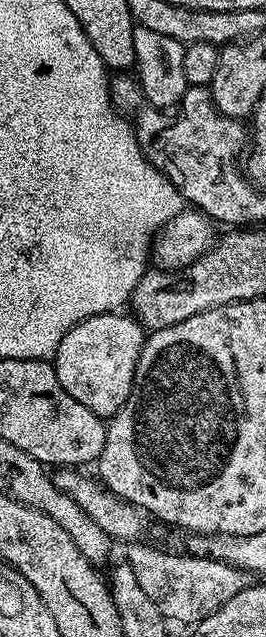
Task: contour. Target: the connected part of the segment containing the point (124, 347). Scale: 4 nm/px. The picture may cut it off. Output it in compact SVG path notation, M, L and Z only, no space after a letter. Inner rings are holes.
M129 314L93 315L80 321L56 349L54 372L66 392L80 405L92 409L104 421L109 420L128 401L134 374L144 342L144 328Z

